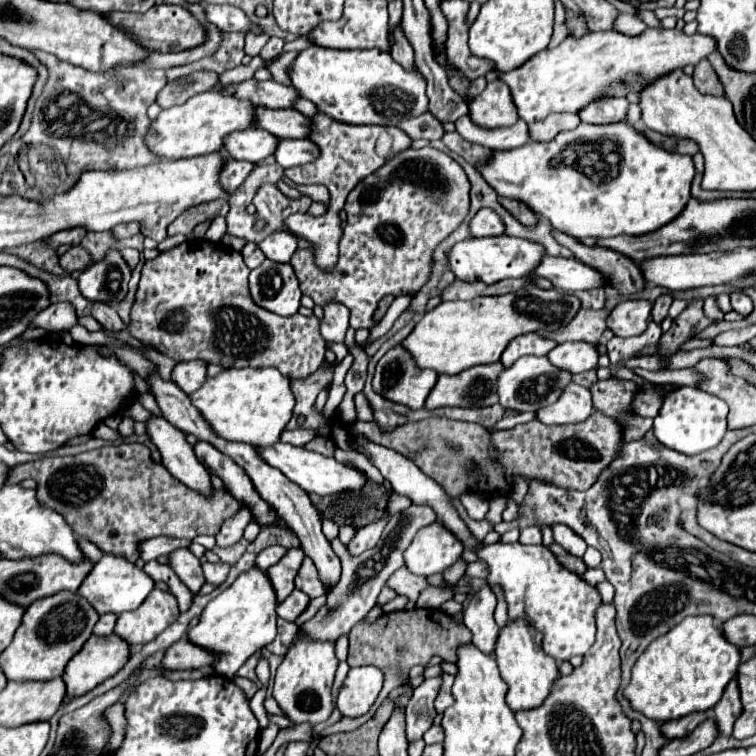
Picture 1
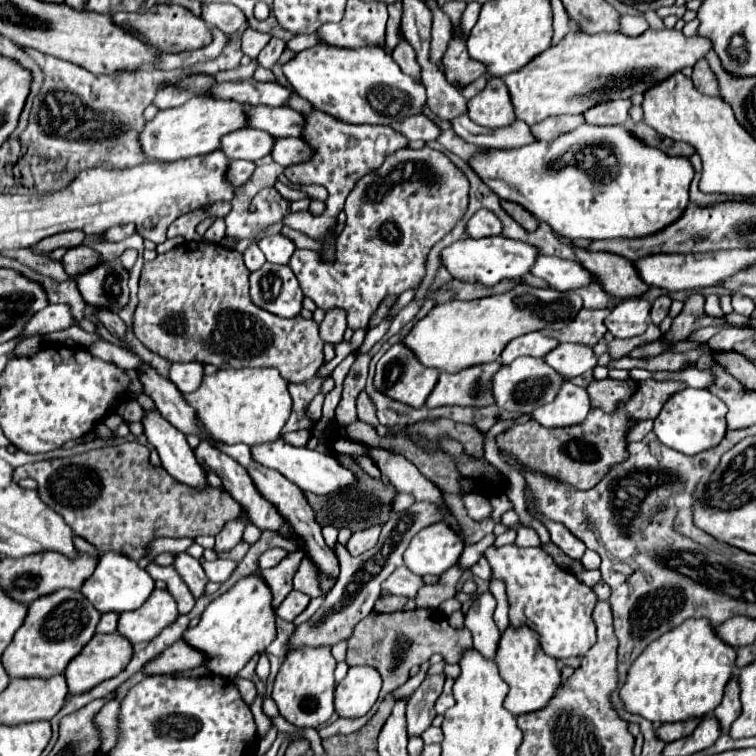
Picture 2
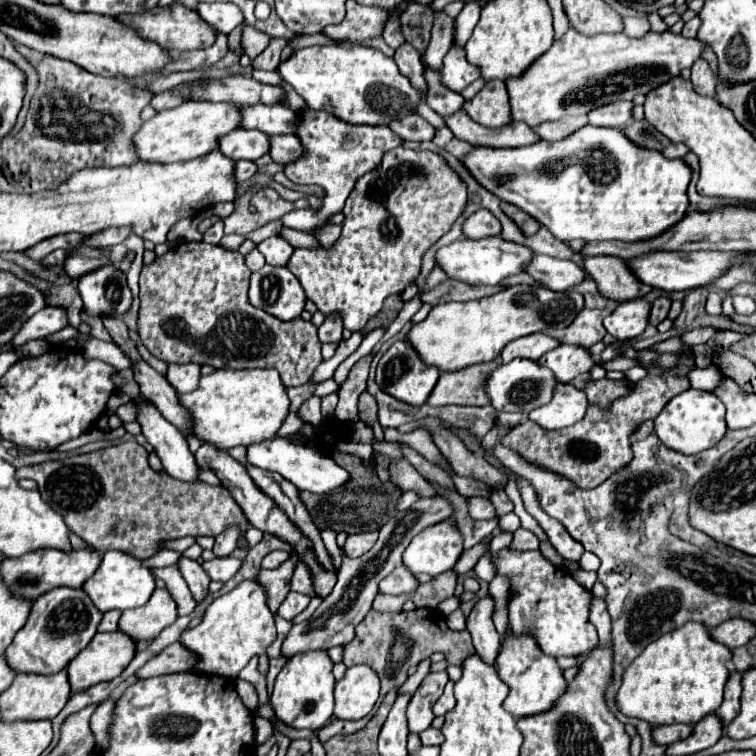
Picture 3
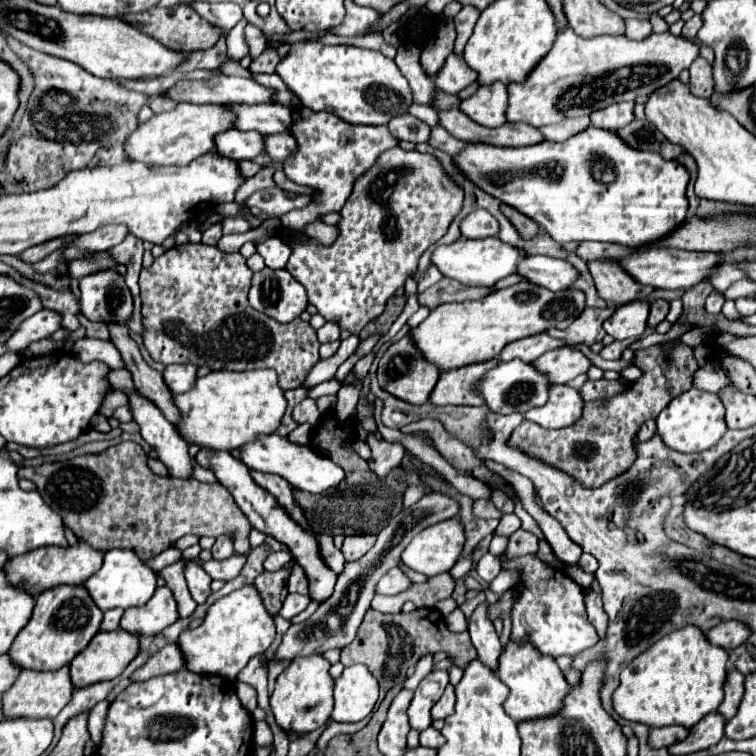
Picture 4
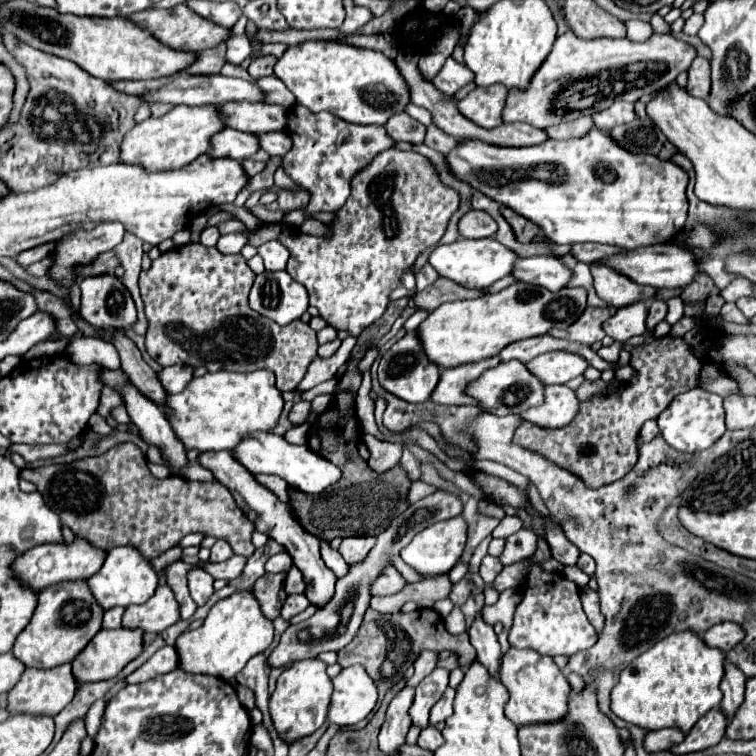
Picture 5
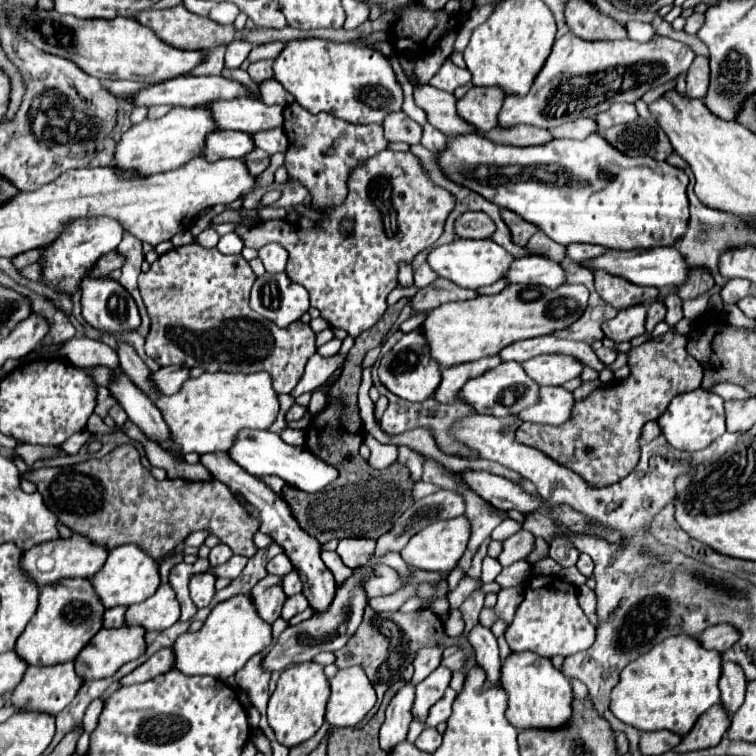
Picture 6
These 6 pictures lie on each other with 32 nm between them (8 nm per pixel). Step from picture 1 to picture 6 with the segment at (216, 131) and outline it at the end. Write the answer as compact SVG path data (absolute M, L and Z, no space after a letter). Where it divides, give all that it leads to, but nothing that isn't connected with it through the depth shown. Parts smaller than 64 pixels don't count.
M172 108L166 116L158 120L146 118L124 132L120 142L116 144L112 166L120 170L130 170L138 178L148 178L158 172L174 170L186 164L186 160L194 158L198 150L202 150L202 142L206 140L206 134L210 130L216 130L216 126L210 122L210 114L206 114L206 108Z

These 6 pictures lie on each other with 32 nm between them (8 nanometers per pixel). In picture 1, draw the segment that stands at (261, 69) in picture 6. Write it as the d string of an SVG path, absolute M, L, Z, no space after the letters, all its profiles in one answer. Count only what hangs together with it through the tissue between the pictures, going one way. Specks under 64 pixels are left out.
M272 36L272 38L268 40L268 44L262 48L260 58L266 62L266 66L270 66L270 64L272 64L280 54L282 54L282 48L284 48L284 40Z

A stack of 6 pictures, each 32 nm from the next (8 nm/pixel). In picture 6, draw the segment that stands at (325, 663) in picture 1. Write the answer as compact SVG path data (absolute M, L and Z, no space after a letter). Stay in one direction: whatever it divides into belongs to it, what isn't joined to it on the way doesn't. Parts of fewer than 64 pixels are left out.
M304 662L298 666L290 666L290 670L284 670L274 694L268 702L268 724L276 734L276 740L286 746L294 748L306 740L310 740L318 728L324 724L326 714L326 698L330 694L328 678L324 676L324 668L314 662Z

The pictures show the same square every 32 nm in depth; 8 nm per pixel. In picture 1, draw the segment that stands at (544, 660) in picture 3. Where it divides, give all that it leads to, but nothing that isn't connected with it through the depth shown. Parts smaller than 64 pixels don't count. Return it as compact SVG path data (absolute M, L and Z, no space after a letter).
M508 622L498 636L496 642L496 662L500 668L502 680L508 684L506 704L510 710L532 710L544 704L548 694L552 692L552 684L558 680L558 664L542 650L542 636L536 628L528 626L528 622Z

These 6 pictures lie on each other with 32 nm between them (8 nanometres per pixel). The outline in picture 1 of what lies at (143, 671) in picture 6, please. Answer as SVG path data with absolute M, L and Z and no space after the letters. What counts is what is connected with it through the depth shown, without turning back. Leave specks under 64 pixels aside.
M182 638L164 652L164 658L156 666L156 670L162 672L162 670L202 668L202 666L210 666L214 660L218 660L216 654L212 656L208 650L202 650L202 648L194 646L192 642L188 642L186 638Z

